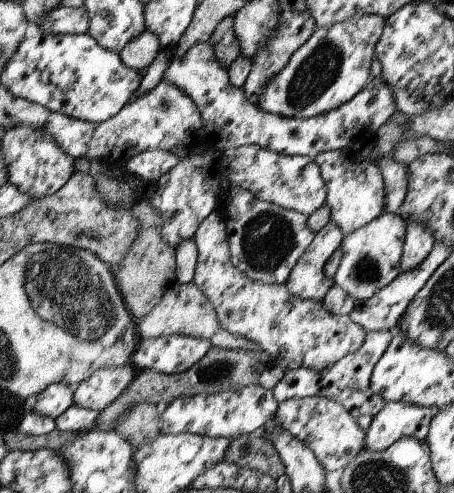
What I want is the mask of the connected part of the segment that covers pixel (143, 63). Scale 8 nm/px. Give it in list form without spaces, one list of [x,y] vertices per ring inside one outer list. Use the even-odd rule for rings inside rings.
[[[144,31],[120,50],[120,56],[121,60],[130,68],[147,71],[161,49],[158,37],[150,31]]]

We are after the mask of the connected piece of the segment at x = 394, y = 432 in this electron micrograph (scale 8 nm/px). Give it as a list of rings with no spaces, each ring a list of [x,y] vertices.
[[[386,401],[384,408],[373,416],[364,436],[363,450],[380,452],[399,438],[408,436],[427,440],[430,421],[438,411],[437,407],[423,407],[406,401]]]

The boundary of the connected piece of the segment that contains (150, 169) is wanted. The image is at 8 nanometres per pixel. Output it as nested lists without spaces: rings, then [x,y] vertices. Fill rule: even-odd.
[[[161,150],[144,151],[132,160],[125,160],[123,165],[128,173],[144,179],[146,182],[156,182],[169,170],[172,170],[184,158],[172,152]]]

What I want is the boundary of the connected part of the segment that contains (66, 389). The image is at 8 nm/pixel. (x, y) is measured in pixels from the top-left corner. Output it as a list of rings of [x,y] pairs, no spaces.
[[[63,382],[54,383],[52,387],[48,387],[37,396],[34,412],[53,419],[58,418],[73,405],[74,393],[73,386],[68,386]]]

